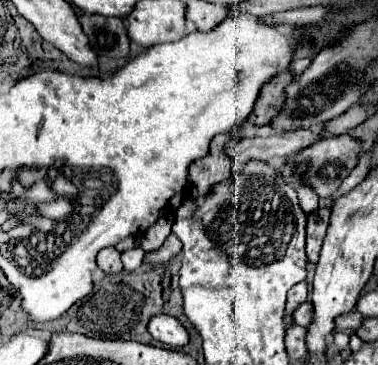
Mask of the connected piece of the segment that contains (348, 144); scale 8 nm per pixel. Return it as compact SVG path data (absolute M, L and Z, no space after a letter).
M343 133L339 137L327 137L313 143L293 157L291 163L309 159L311 167L305 173L307 183L317 189L319 197L331 197L341 187L339 177L347 177L357 167L361 147L361 139Z

